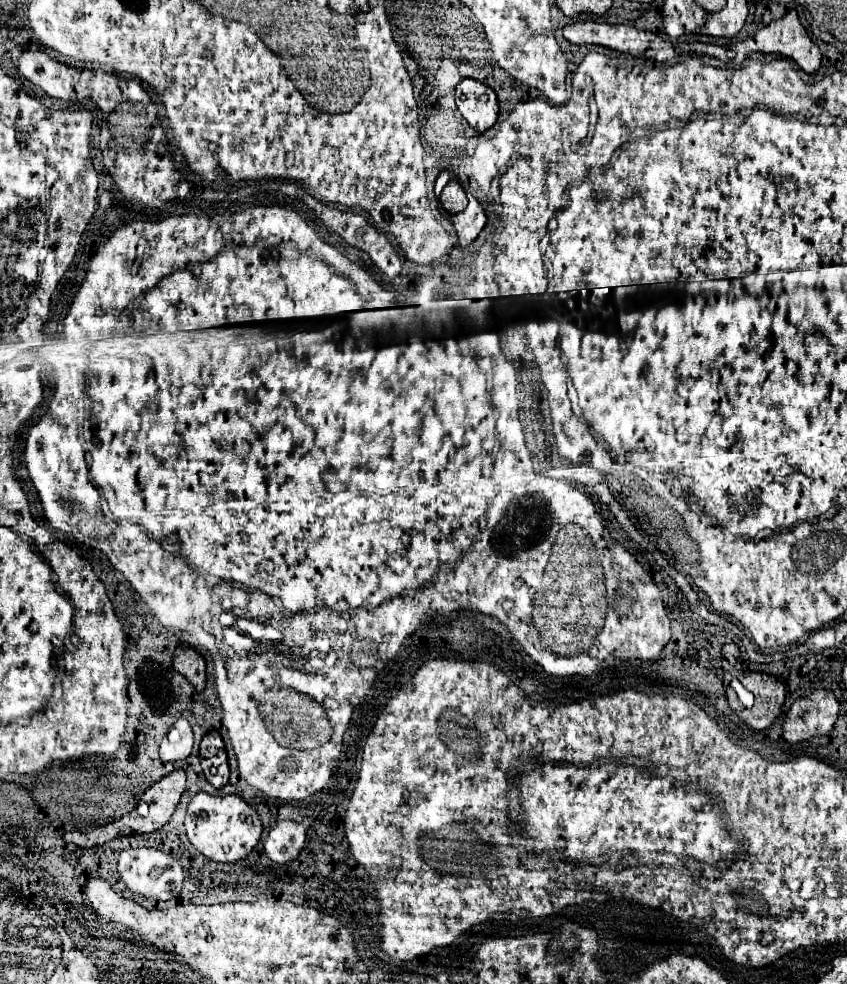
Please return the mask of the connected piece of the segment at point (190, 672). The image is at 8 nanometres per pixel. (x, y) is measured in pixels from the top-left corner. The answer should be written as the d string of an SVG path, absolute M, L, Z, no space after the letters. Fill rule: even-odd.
M180 644L174 652L174 670L178 670L188 682L202 692L206 686L206 662L204 658L190 648L188 644Z

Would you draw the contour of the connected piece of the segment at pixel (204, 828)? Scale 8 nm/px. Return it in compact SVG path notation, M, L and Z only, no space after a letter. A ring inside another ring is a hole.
M206 792L196 794L188 804L184 826L190 844L214 862L238 862L246 858L262 836L262 824L258 814L236 794L224 798L210 796Z

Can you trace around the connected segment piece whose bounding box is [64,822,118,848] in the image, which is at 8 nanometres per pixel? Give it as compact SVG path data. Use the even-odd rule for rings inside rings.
M112 822L112 824L104 824L100 828L94 828L90 832L80 832L80 830L66 832L64 840L70 844L76 844L80 848L94 848L94 846L100 846L108 840L114 840L116 834L118 834L118 826Z

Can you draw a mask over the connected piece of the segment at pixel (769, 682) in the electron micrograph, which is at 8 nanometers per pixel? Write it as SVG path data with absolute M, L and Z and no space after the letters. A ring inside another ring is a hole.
M724 644L724 686L726 686L726 698L728 698L728 704L732 710L736 710L736 714L740 716L740 720L750 726L752 730L768 730L780 716L782 716L782 706L784 706L784 696L786 696L786 688L780 680L776 680L774 676L766 674L766 672L752 672L752 670L746 670L744 666L736 666L736 658L740 656L740 650L736 644ZM738 678L756 698L754 702L754 708L752 710L744 710L744 706L740 704L736 692L730 688L730 680Z

